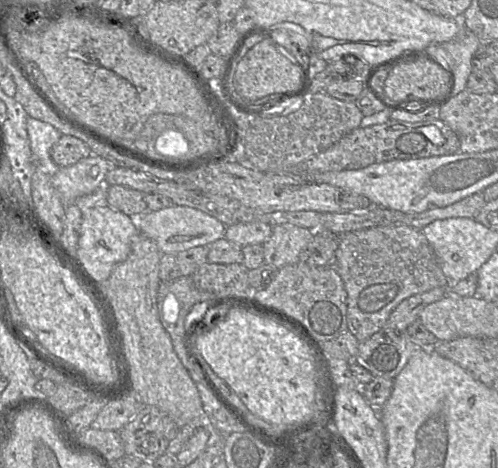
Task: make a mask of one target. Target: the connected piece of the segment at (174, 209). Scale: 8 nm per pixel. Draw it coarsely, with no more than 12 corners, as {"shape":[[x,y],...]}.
{"shape":[[183,205],[147,211],[140,233],[162,254],[210,245],[226,226]]}

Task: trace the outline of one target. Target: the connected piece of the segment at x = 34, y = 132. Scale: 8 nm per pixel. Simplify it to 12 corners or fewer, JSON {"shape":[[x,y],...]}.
{"shape":[[29,116],[26,128],[35,163],[50,176],[60,167],[50,151],[63,134]]}

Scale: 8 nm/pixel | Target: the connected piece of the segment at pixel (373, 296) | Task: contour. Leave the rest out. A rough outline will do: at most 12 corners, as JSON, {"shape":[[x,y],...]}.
{"shape":[[422,229],[339,235],[334,267],[359,342],[403,300],[450,289]]}

